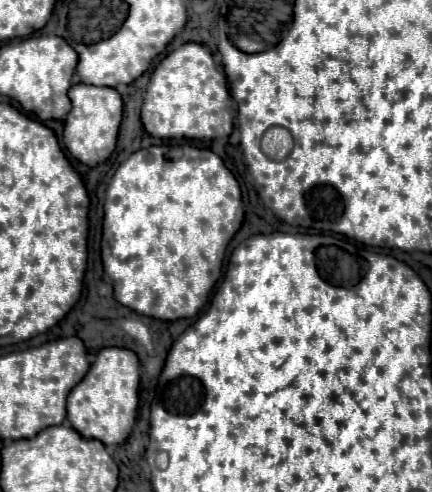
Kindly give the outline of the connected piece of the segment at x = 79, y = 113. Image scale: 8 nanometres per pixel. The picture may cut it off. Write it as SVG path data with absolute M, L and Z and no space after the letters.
M76 83L74 87L70 87L68 97L72 101L72 111L66 115L62 141L74 159L88 167L96 167L104 163L116 147L118 127L122 121L122 97L116 89L94 87L84 83Z

